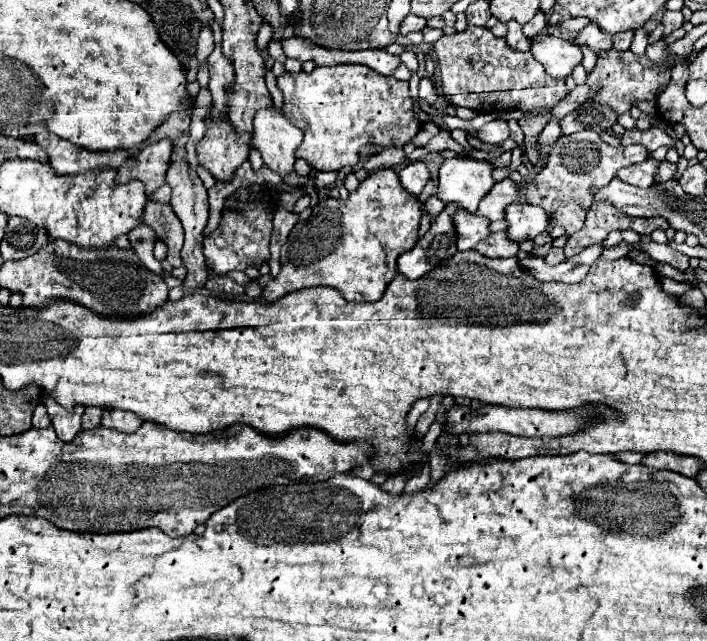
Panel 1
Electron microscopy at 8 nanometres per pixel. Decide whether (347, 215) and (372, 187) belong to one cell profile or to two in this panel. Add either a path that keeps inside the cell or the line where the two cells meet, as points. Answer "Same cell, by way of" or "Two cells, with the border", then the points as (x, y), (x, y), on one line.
Same cell, by way of (363, 206)

